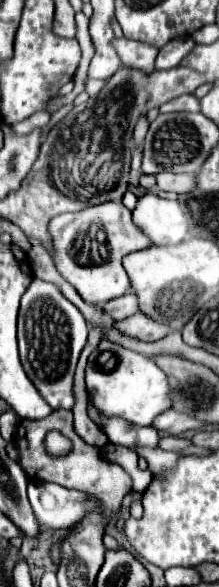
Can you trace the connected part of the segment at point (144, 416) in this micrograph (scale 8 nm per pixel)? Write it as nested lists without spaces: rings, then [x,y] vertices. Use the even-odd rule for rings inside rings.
[[[106,338],[100,340],[98,348],[88,358],[86,386],[100,414],[120,416],[138,426],[152,426],[158,414],[172,408],[172,388],[168,386],[168,376],[160,370],[160,366],[156,366],[154,358],[128,350]]]

